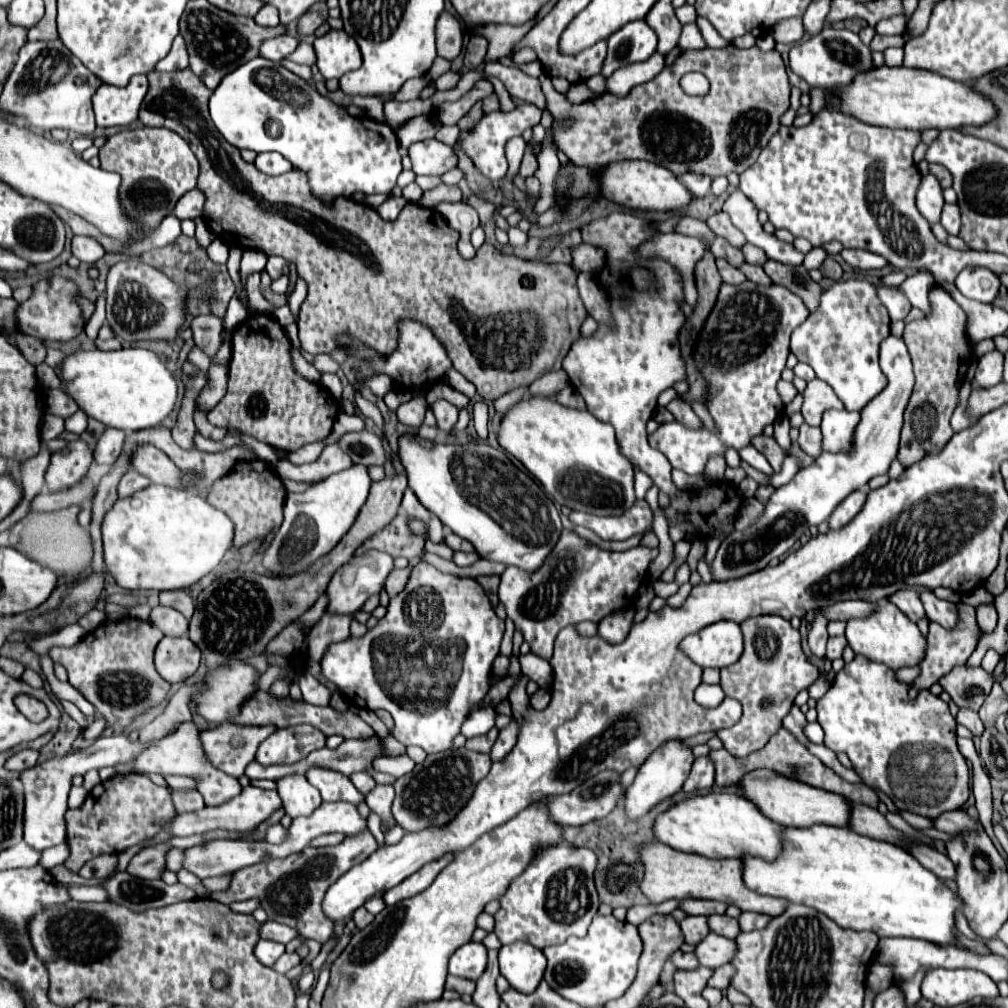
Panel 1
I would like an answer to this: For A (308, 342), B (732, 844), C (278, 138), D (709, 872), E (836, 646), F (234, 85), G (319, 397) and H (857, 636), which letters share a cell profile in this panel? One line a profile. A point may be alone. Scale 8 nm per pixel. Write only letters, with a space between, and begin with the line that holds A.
A
B
C F
D
E
G
H

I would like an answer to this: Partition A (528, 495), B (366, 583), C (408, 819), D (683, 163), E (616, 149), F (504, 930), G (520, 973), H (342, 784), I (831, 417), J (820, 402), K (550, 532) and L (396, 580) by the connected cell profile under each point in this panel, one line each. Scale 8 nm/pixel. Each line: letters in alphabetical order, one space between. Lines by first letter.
A K
B
C
D E
F
G
H
I
J
L

